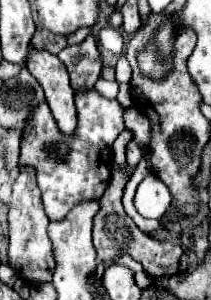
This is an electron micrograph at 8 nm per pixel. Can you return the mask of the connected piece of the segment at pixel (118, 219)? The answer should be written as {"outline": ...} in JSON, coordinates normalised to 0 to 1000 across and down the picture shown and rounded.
{"outline":[[[616,470],[607,490],[597,490],[597,550],[588,557],[540,557],[531,590],[521,590],[521,610],[512,610],[493,650],[474,657],[474,703],[455,710],[455,730],[445,730],[445,823],[464,837],[464,863],[493,883],[521,883],[531,877],[531,857],[578,850],[578,843],[607,843],[607,850],[626,850],[692,897],[692,910],[711,923],[730,923],[730,930],[815,923],[815,917],[844,910],[863,823],[853,817],[825,817],[806,803],[758,810],[758,797],[711,790],[701,777],[664,770],[654,750],[626,737],[626,723],[607,723],[607,710],[578,690],[588,623],[597,623],[597,610],[616,597],[616,577],[654,550],[664,523],[673,523],[673,497],[654,490],[645,470]]]}

